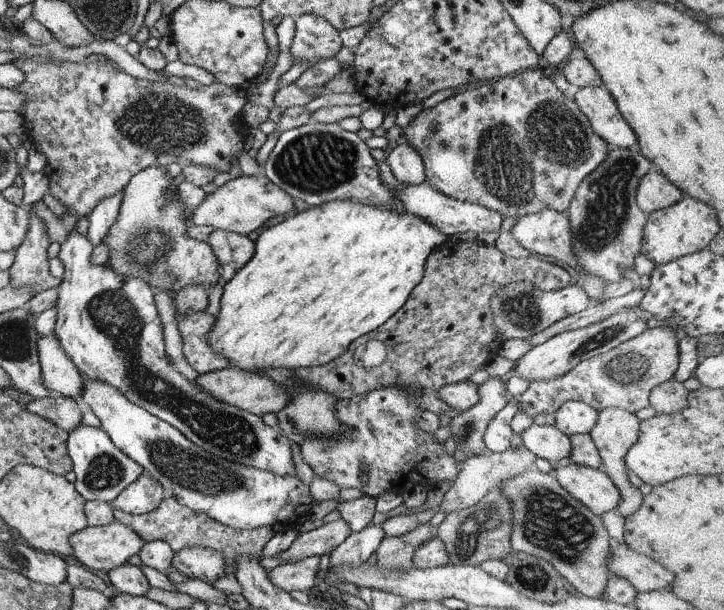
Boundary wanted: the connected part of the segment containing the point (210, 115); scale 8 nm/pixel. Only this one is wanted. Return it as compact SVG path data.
M20 55L13 63L24 74L25 79L14 90L23 94L26 98L25 103L21 106L20 113L25 120L28 140L34 145L33 149L42 150L46 156L47 166L42 171L49 178L48 194L56 197L77 218L89 217L95 208L105 199L122 193L130 179L145 168L152 165L158 165L167 168L172 162L176 162L181 167L193 165L202 165L203 167L215 168L218 172L229 172L232 165L242 151L244 151L244 141L246 138L245 130L248 128L243 124L243 108L248 102L246 99L246 87L236 87L219 83L215 80L210 85L202 85L198 89L192 89L183 86L176 86L170 81L165 83L153 83L144 79L137 79L126 74L122 69L117 68L116 64L110 59L98 57L90 63L70 62L66 60L53 59L40 55Z

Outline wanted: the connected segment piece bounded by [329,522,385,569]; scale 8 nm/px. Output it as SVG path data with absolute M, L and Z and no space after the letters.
M367 525L360 532L352 532L329 553L329 568L334 569L339 565L359 567L371 561L382 537L385 535L381 525Z

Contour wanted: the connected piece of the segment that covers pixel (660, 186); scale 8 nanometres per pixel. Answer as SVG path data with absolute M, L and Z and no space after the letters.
M653 167L640 179L635 197L640 210L649 215L676 204L683 199L684 194Z

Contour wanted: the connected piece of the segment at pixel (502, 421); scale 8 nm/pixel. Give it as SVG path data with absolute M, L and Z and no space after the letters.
M511 397L506 406L489 422L484 435L484 442L489 452L504 452L511 446L510 441L514 433L510 427L510 422L512 422L519 407L519 399Z

